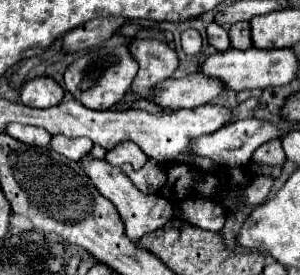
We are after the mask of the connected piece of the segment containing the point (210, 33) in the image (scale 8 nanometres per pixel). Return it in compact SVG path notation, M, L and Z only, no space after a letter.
M215 22L207 26L207 40L209 40L209 44L211 44L215 50L227 50L227 48L231 46L227 30L225 30L223 26L215 24Z

